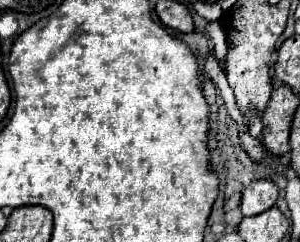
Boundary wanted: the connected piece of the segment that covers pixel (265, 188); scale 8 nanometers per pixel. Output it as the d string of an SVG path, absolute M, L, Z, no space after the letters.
M253 180L245 190L241 198L241 212L243 216L257 216L271 206L275 206L279 196L277 186L271 180Z

